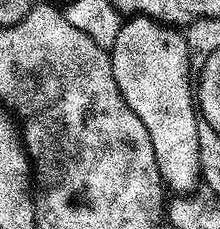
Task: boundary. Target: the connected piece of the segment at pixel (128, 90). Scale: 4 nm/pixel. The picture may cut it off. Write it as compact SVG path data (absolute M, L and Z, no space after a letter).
M132 16L121 25L118 32L118 40L110 51L112 59L112 75L118 80L118 88L134 108L134 116L146 124L150 132L150 144L154 144L154 160L158 164L160 177L164 179L164 185L172 192L192 192L202 178L200 162L200 135L201 123L198 121L198 106L194 101L194 78L188 75L188 62L190 63L190 51L188 39L179 29L167 24L161 24L152 18Z

